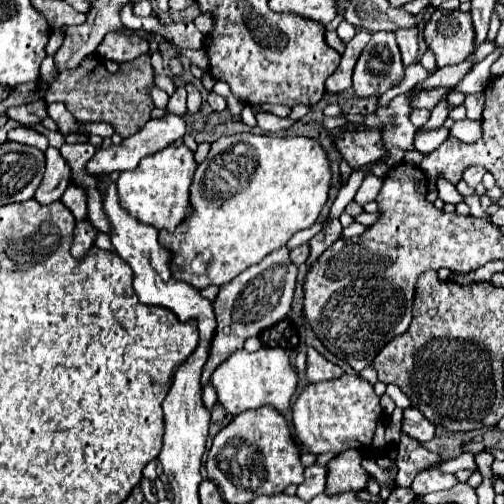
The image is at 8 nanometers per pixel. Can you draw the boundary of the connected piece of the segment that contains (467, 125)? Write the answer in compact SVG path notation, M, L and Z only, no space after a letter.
M458 120L455 121L449 131L452 136L456 137L461 142L473 143L482 136L481 123L482 120Z

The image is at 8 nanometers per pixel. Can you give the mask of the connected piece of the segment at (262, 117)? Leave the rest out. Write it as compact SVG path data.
M257 111L257 125L259 125L265 133L275 133L275 131L281 131L281 129L291 127L293 121L283 119L283 117L277 117L277 115L267 113L267 111Z

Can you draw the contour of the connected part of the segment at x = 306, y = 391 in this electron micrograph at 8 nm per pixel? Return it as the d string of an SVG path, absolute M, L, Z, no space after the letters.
M343 373L339 379L305 385L293 405L293 425L301 445L315 455L361 449L361 441L365 441L367 451L373 449L383 453L389 447L389 443L385 441L379 395L373 391L373 385L359 375Z

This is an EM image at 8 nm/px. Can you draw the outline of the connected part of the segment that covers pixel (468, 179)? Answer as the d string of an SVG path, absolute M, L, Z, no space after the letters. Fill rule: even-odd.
M469 167L465 173L463 173L463 181L469 185L469 187L477 187L479 183L481 183L481 179L483 179L483 175L487 173L487 169L485 167Z

